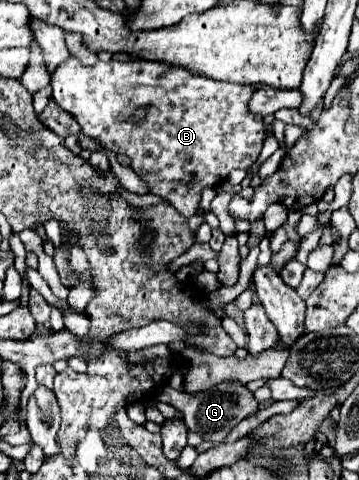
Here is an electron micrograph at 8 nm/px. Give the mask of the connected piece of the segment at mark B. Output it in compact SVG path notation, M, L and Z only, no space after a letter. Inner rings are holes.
M69 57L55 69L51 87L57 105L77 119L87 137L97 141L107 151L127 155L131 159L129 167L147 183L149 193L163 197L187 219L197 213L201 191L205 187L219 187L219 183L223 183L233 169L249 169L257 161L263 141L273 135L263 117L249 111L249 99L255 91L253 85L213 81L161 61L113 59L107 63L99 61L93 67L83 67L75 57ZM137 109L147 109L147 113L135 123L133 115Z

